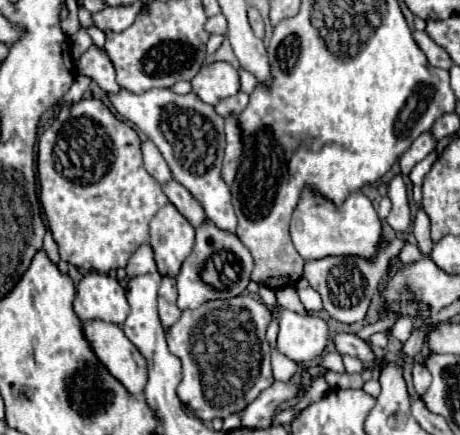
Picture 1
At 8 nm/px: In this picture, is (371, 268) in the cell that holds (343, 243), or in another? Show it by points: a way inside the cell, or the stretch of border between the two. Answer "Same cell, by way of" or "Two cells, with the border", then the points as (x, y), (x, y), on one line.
Two cells, with the border (306, 262), (322, 259), (323, 257), (328, 256), (361, 256), (370, 259), (373, 258), (376, 255), (376, 252), (378, 251)

